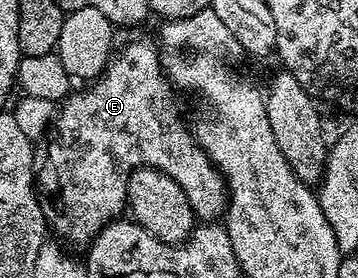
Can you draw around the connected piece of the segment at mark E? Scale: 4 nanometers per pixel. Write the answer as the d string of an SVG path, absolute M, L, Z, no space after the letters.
M135 39L132 43L127 43L123 48L118 48L117 54L107 64L107 68L103 70L103 74L94 80L84 91L78 89L72 90L65 99L58 104L57 114L53 120L53 130L50 132L49 138L46 140L47 152L42 152L41 162L37 167L37 194L39 197L39 205L43 210L43 217L48 228L51 227L56 231L60 240L66 241L68 244L76 243L80 249L86 248L91 240L99 234L102 227L109 223L116 222L120 218L119 214L124 214L127 206L127 182L132 173L139 167L152 167L161 173L165 173L169 177L173 177L173 181L177 181L177 185L181 185L181 189L185 189L185 197L189 197L189 205L195 210L196 216L203 221L215 221L226 212L229 206L229 192L225 182L225 177L215 168L211 158L205 154L203 148L195 142L194 134L183 124L183 119L179 116L179 107L175 104L176 88L170 79L163 73L163 59L158 46L154 47L147 39Z

